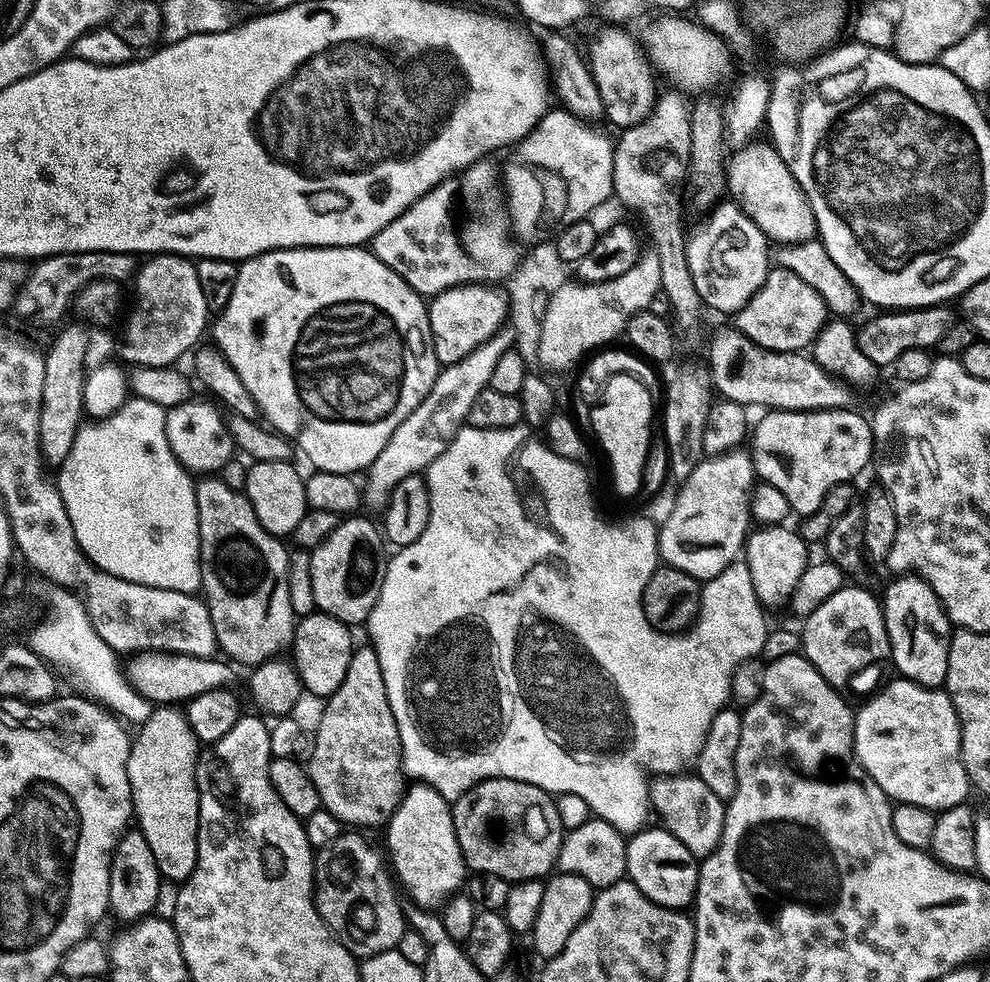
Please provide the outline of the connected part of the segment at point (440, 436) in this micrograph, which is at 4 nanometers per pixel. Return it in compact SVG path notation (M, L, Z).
M505 326L491 336L482 346L478 346L466 358L462 358L453 364L443 365L426 398L420 403L390 434L390 442L382 446L382 454L374 458L374 462L366 469L366 475L362 480L362 504L365 509L373 508L376 514L383 513L388 507L392 492L402 482L402 478L423 473L446 450L446 446L455 437L461 428L465 427L470 406L474 406L474 398L482 394L482 390L488 387L490 374L502 354L513 351L516 336Z

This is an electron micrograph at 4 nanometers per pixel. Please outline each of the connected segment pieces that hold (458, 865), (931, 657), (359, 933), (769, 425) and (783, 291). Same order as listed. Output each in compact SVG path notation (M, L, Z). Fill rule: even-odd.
M416 782L405 791L404 800L388 821L386 831L391 871L399 887L408 891L408 896L412 899L409 901L415 907L443 909L465 887L466 865L458 846L458 838L454 834L452 804L444 800L442 794L438 794L429 784Z
M900 574L888 584L882 595L884 625L888 635L890 664L906 680L924 688L943 689L946 682L946 662L950 662L950 642L954 625L940 605L940 599L921 576Z
M345 831L338 838L334 838L330 846L321 848L315 853L314 899L318 914L337 940L342 942L342 946L346 946L346 950L350 950L357 958L367 958L380 952L393 951L398 938L402 938L406 931L406 921L402 903L400 904L399 898L396 897L398 888L386 867L385 857L383 855L380 857L360 836L363 835L359 831Z
M827 408L821 412L782 412L768 410L763 413L760 421L755 421L750 432L750 455L752 467L763 483L774 486L786 494L786 502L797 517L803 518L814 514L818 506L822 506L822 498L835 484L846 484L855 481L856 475L874 460L872 443L872 425L869 417L859 416L848 408Z
M772 266L768 269L766 282L762 282L762 286L756 291L754 298L750 298L750 302L746 302L746 306L742 306L742 310L735 313L734 324L742 334L746 334L746 338L750 338L766 350L798 352L811 345L829 319L829 310L825 306L823 298L818 294L818 290L814 290L814 286L808 286L806 282L802 282L802 278L798 278L798 274L794 274L794 270Z

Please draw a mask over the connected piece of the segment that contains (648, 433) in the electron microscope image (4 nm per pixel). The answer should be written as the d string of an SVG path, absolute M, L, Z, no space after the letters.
M614 374L614 378L604 383L604 389L591 405L592 432L608 459L612 484L620 496L632 496L641 491L643 468L646 466L654 423L652 407L654 401L650 390L646 390L646 386L642 386L642 382L630 374Z

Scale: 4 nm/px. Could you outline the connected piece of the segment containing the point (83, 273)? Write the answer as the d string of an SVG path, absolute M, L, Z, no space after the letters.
M63 252L57 256L45 256L28 274L28 281L20 287L16 296L14 312L20 316L37 316L40 320L56 320L63 314L75 299L76 293L93 280L104 279L117 282L131 281L138 271L138 260L130 252Z

